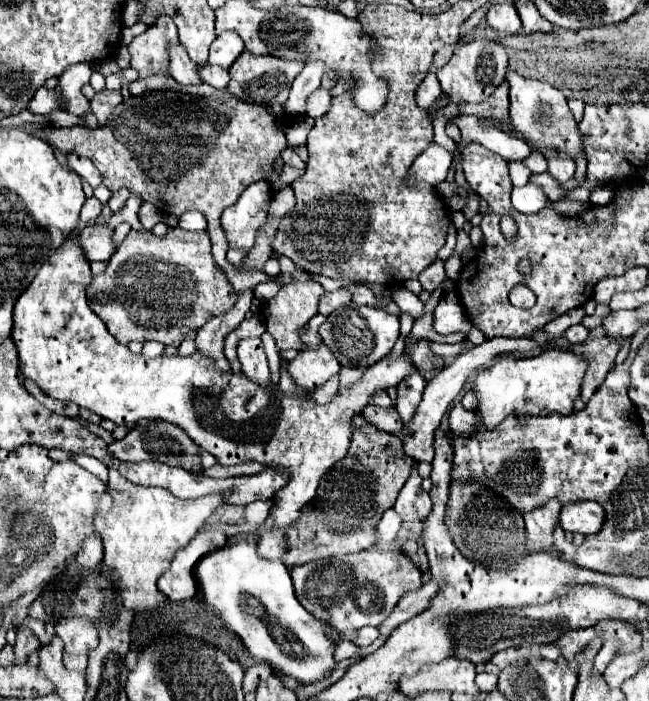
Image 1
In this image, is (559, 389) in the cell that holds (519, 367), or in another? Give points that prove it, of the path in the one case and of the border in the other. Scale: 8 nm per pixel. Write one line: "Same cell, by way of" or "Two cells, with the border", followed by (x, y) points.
Same cell, by way of (541, 375)

